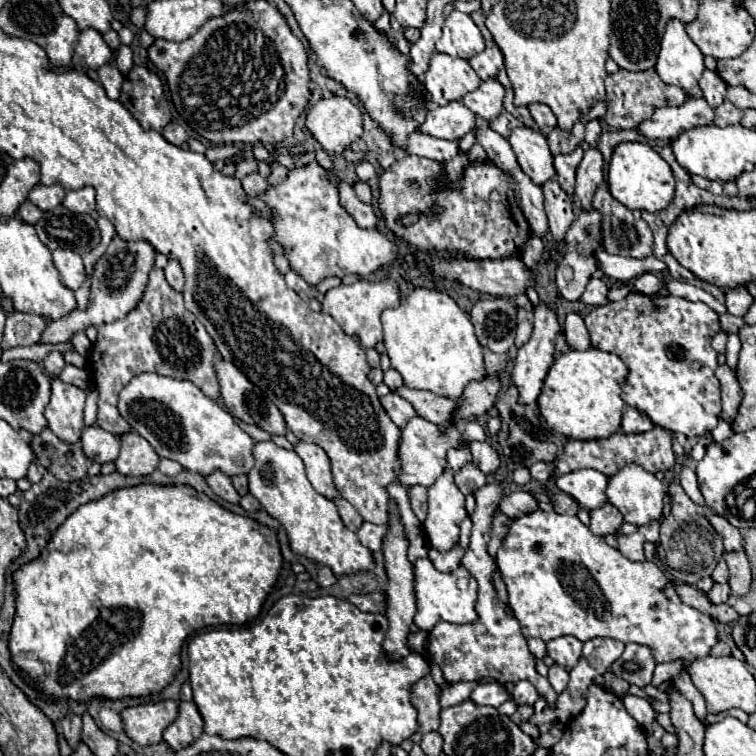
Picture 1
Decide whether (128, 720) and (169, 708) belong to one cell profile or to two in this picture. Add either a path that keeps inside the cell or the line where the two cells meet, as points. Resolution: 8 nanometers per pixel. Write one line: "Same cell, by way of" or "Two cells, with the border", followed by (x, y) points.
Same cell, by way of (166, 716)

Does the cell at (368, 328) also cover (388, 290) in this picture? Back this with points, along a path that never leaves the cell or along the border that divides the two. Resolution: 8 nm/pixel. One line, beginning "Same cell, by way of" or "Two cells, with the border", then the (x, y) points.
Same cell, by way of (371, 308)

